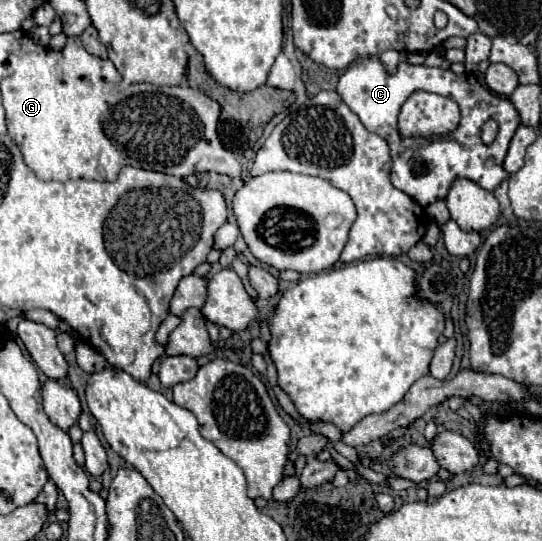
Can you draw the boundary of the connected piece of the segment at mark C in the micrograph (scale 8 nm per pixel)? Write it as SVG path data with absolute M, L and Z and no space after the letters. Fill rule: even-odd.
M360 57L342 71L336 93L340 93L342 101L360 117L368 131L374 131L386 139L392 159L392 185L410 195L422 207L444 199L452 181L456 179L472 179L480 187L494 191L508 177L502 163L510 139L520 125L520 115L508 97L496 97L496 93L482 87L472 73L456 75L450 69L410 65L406 59L400 61L396 73L388 73L380 57ZM416 91L438 93L456 101L460 107L458 127L444 137L402 137L398 131L398 113L404 101ZM488 119L498 123L498 135L490 145L482 141L482 127Z

